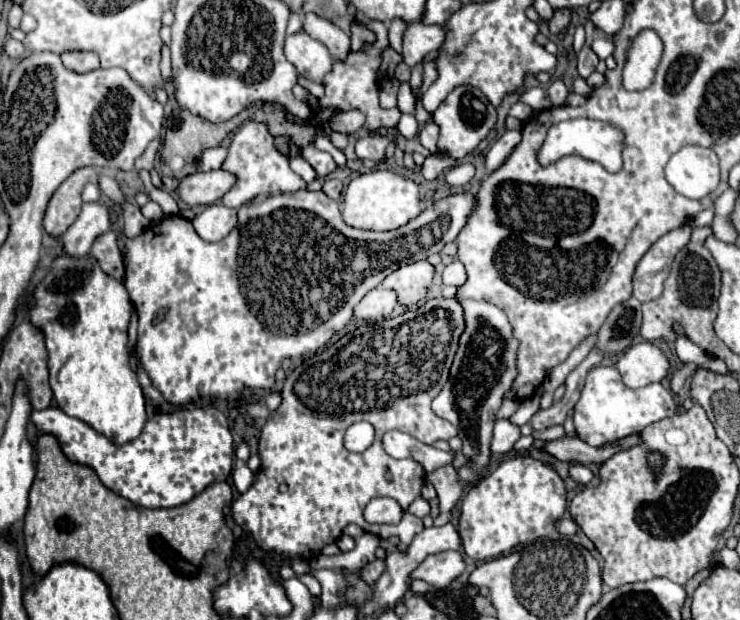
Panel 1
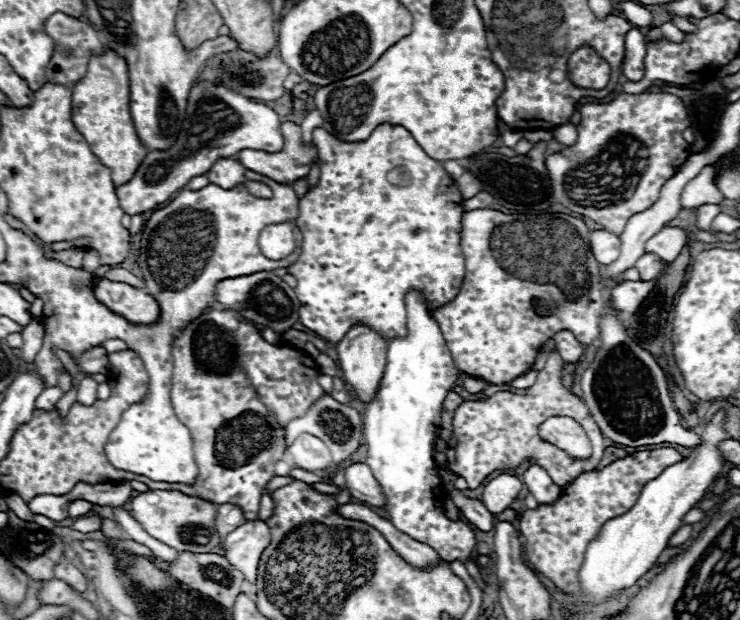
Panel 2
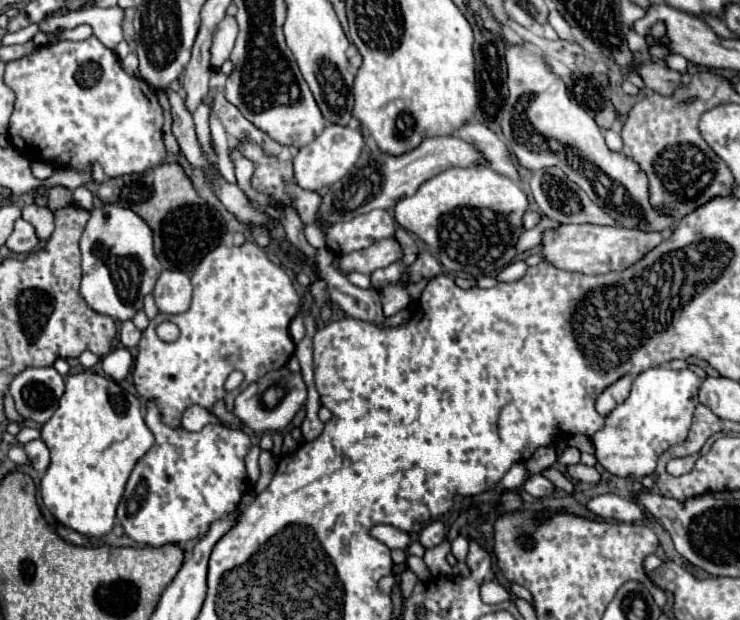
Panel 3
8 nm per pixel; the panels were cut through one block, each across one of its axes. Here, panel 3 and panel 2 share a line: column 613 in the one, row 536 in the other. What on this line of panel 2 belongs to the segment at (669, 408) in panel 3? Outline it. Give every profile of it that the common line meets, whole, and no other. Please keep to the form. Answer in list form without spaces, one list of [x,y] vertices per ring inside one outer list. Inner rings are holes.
[[[412,290],[406,292],[406,328],[408,334],[404,338],[392,338],[388,342],[388,354],[386,354],[386,368],[384,376],[380,380],[380,386],[376,390],[376,396],[368,402],[364,410],[364,442],[368,444],[368,456],[366,464],[370,466],[374,478],[382,484],[386,494],[386,512],[388,520],[402,532],[406,532],[410,538],[424,542],[432,546],[442,560],[462,560],[466,562],[472,554],[476,540],[470,526],[462,520],[452,522],[444,514],[444,492],[438,476],[438,466],[434,462],[432,450],[434,440],[438,438],[440,424],[442,424],[442,402],[446,394],[456,386],[460,372],[454,366],[452,354],[446,348],[446,342],[442,338],[442,332],[432,316],[432,310],[428,306],[428,300],[424,294]]]

